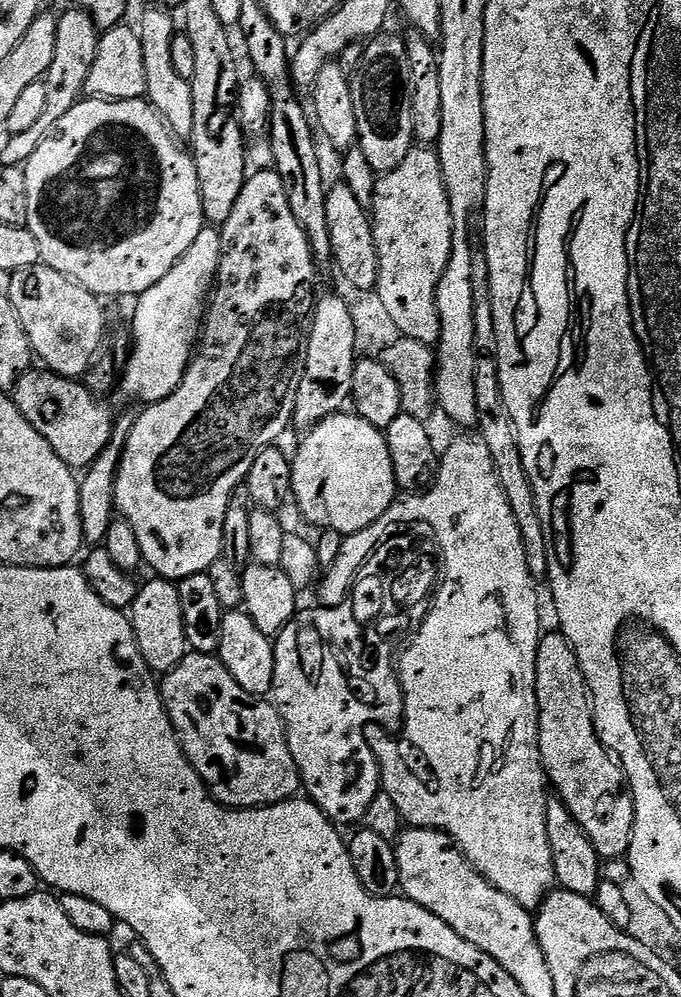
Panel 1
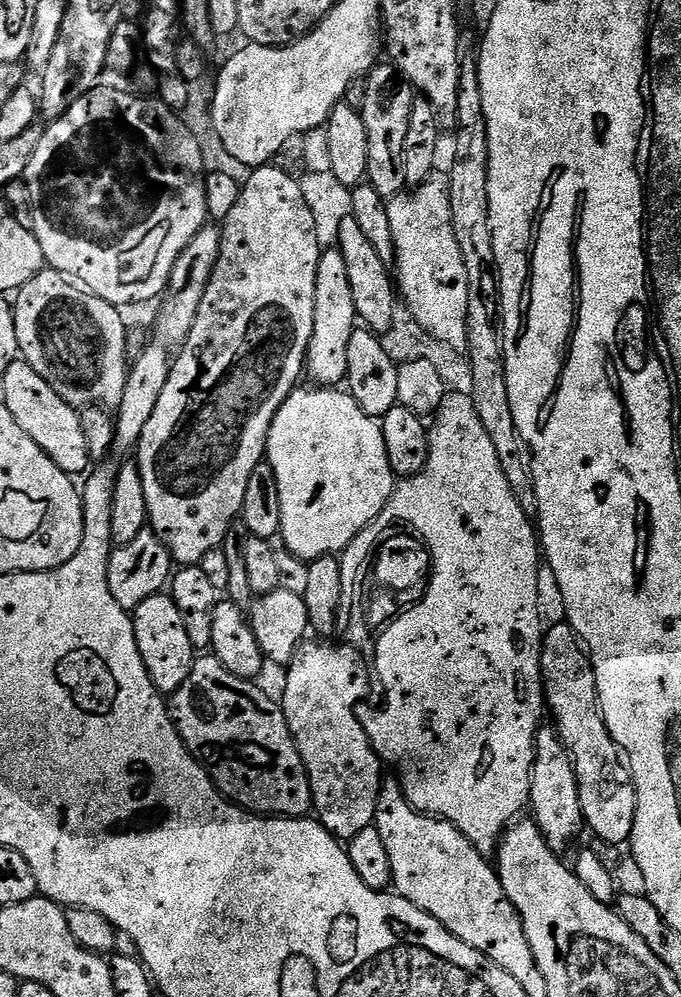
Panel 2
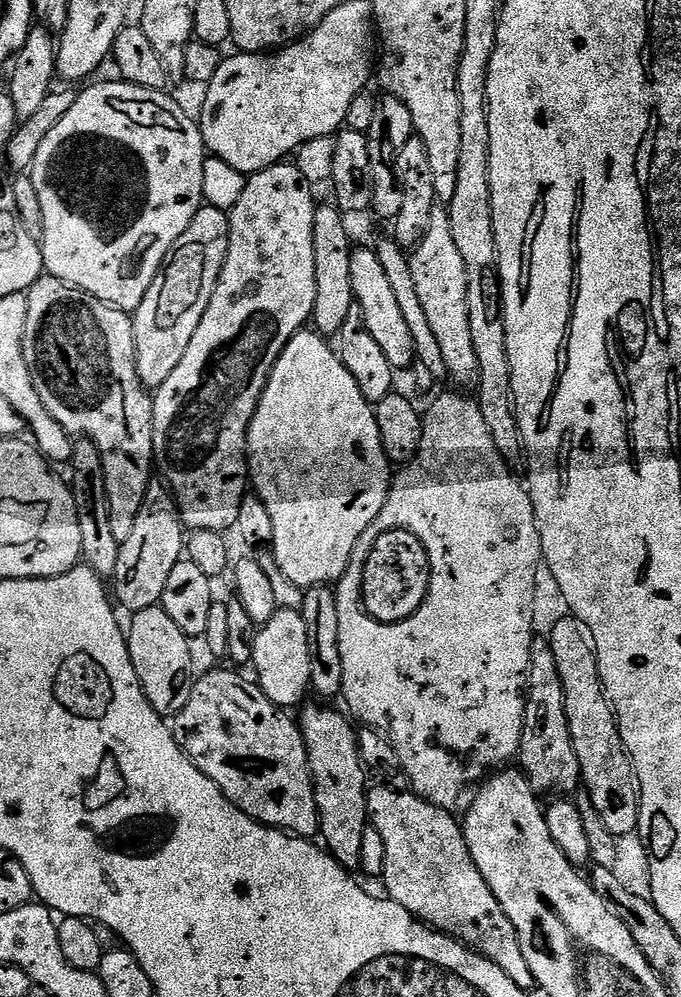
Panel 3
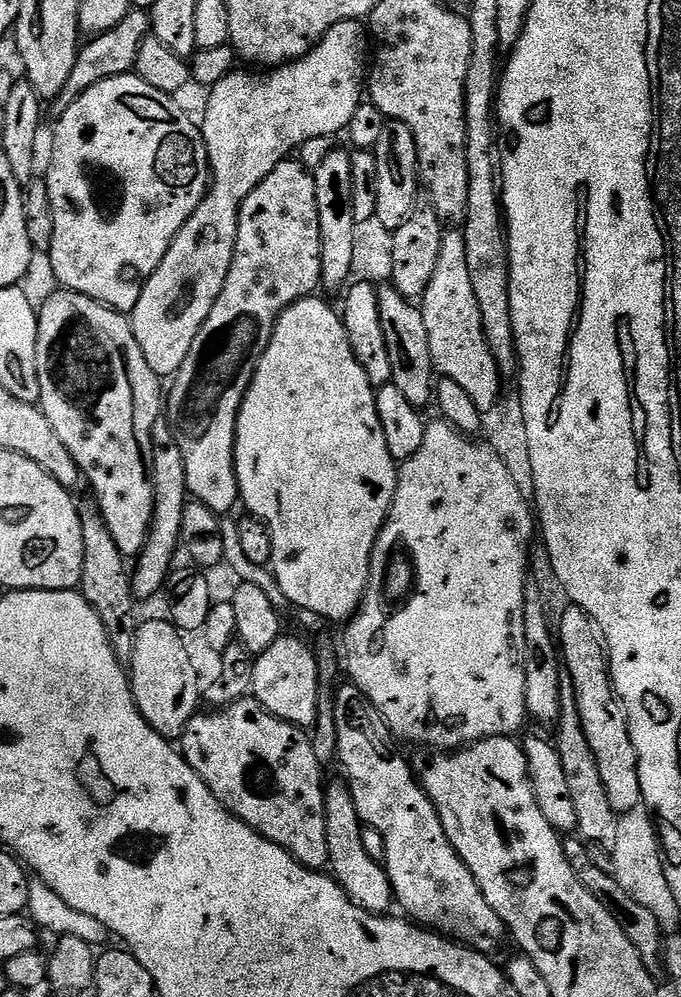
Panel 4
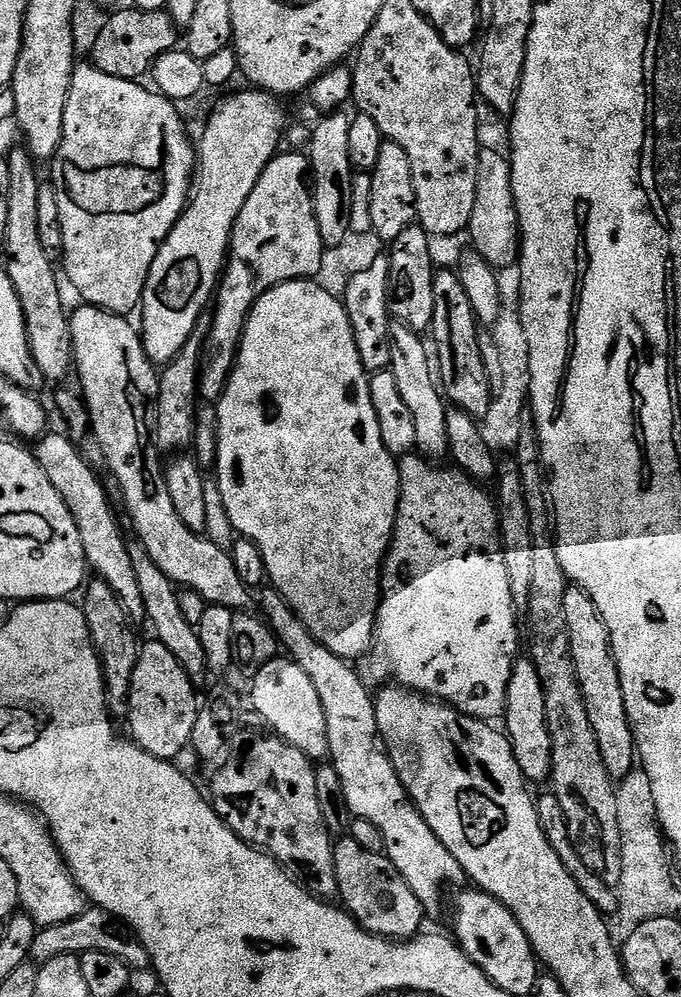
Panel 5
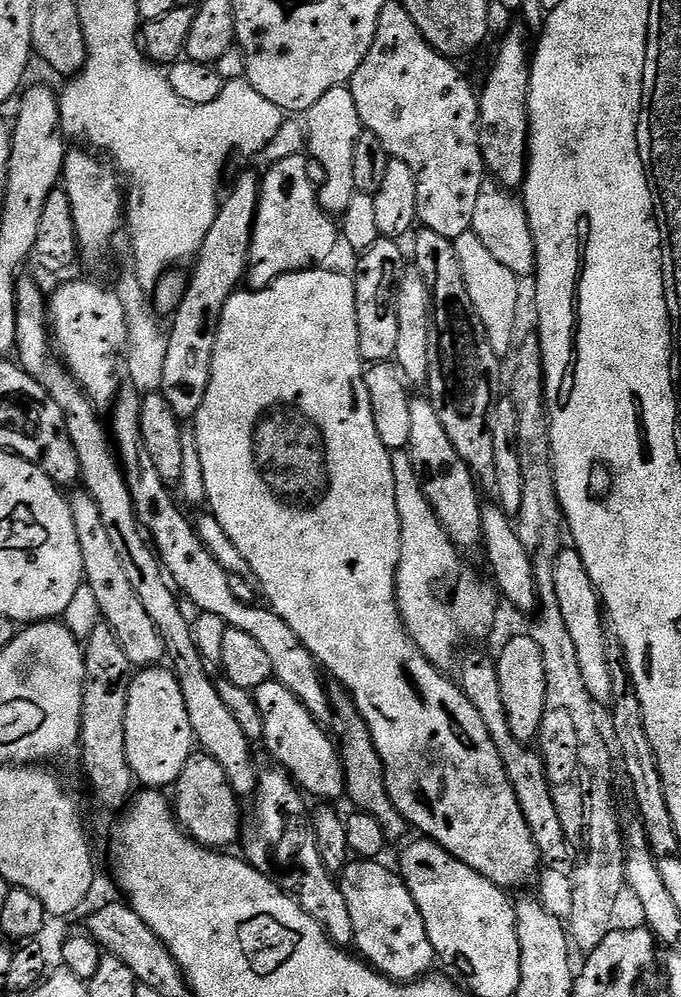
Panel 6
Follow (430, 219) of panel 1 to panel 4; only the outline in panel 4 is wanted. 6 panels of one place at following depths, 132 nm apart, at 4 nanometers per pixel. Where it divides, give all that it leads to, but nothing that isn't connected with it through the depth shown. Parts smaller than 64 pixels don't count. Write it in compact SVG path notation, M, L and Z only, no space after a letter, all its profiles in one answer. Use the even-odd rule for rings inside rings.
M463 231L444 232L442 246L438 250L438 266L434 266L434 276L420 297L418 307L422 322L426 322L426 338L430 338L433 369L443 379L458 382L481 414L493 410L502 399L502 373L482 330L482 314L478 310L478 298L474 298L474 286L470 283L470 266L466 266Z

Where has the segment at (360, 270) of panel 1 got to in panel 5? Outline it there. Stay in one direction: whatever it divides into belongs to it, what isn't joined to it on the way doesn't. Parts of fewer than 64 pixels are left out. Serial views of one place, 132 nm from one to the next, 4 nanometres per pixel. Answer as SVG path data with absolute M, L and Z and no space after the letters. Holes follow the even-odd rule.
M399 322L392 324L390 338L392 339L392 367L390 371L394 374L394 379L398 381L398 391L402 393L402 399L410 409L411 416L414 417L414 431L418 433L416 448L419 455L429 461L439 461L439 456L442 458L448 456L448 439L446 438L448 408L434 383L434 364L430 359L429 345L427 343L424 345L420 341L422 340L421 333L415 332L406 324Z

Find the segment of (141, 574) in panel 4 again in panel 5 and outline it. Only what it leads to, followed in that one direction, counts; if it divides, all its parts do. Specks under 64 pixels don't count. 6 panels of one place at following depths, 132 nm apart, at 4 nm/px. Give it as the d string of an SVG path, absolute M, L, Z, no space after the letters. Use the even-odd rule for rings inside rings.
M211 315L198 318L192 337L169 364L163 365L158 376L154 401L154 443L161 453L179 453L193 443L198 419L198 393L200 390L200 355L204 353L204 336L212 325Z

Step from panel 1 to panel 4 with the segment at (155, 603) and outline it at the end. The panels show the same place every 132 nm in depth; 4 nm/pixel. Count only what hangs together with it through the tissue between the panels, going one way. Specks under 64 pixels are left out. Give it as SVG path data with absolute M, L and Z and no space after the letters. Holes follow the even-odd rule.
M167 618L148 620L145 624L143 621L136 630L130 665L130 687L142 718L169 742L179 741L180 733L202 704L202 680L200 684L183 639L180 629Z

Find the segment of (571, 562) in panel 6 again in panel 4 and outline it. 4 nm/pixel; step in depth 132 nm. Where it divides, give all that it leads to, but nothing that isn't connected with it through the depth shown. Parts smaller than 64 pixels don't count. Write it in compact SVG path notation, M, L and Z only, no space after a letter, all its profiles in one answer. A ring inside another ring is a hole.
M575 606L560 616L558 624L558 648L562 653L562 668L572 680L578 718L582 718L582 730L586 730L586 742L594 750L598 762L598 774L602 774L602 786L606 788L606 798L616 813L623 814L641 807L644 795L638 778L638 754L630 738L628 719L624 705L616 689L612 687L612 673L608 670L608 654L600 628L586 614L586 610Z

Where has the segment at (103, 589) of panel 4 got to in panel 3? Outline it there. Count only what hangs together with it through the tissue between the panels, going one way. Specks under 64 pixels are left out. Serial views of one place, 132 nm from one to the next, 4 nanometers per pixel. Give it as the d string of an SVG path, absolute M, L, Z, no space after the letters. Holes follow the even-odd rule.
M77 439L72 446L72 496L78 510L78 527L82 530L82 560L102 578L115 577L118 566L120 543L110 530L110 502L106 498L106 470L102 464L102 454L92 440Z

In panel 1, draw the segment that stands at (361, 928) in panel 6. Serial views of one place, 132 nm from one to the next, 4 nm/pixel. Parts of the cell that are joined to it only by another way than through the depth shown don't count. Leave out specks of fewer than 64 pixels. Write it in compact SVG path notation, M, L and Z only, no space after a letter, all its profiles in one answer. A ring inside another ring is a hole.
M345 602L333 608L301 607L296 617L274 640L276 657L271 699L280 711L290 754L294 754L307 799L316 803L322 814L326 814L337 826L359 825L359 820L371 810L376 795L379 797L382 792L380 767L364 736L364 729L369 726L399 725L404 718L404 691L394 663L393 647L378 644L375 634L364 628L363 618L352 606Z

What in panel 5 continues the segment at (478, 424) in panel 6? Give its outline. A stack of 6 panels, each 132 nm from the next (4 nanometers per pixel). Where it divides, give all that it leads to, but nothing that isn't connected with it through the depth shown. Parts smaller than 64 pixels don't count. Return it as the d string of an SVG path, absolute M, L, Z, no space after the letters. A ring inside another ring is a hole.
M437 271L430 336L434 345L434 360L438 365L438 384L451 407L461 408L466 414L477 418L483 417L489 410L494 395L494 385L488 381L486 362L480 349L481 335L481 325L470 306L470 298L466 298L459 275L455 271Z

